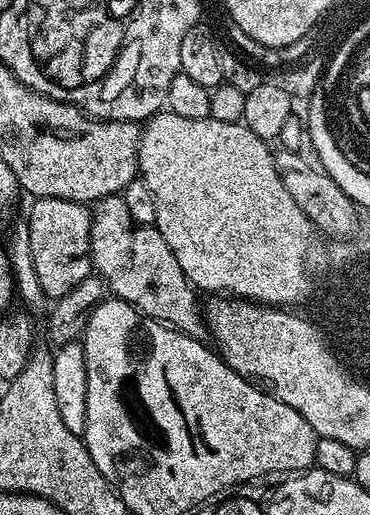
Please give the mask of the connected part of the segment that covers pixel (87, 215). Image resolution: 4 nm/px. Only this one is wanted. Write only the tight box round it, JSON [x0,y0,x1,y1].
[27,197,93,299]

